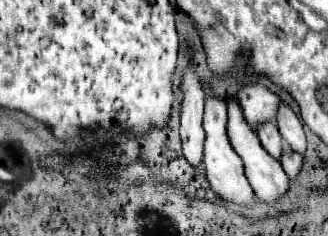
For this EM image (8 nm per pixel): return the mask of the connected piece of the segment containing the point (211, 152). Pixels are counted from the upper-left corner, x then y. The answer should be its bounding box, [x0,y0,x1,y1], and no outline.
[203,87,255,207]

